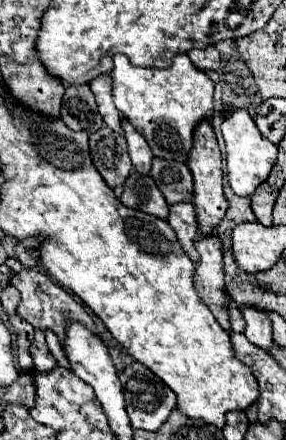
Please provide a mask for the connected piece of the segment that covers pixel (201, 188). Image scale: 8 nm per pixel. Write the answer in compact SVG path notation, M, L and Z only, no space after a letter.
M202 119L196 129L194 129L194 147L188 155L188 167L194 177L194 207L196 207L196 217L200 225L200 233L208 235L218 227L226 213L226 197L222 193L222 157L220 157L220 147L214 135L214 129L208 119Z

